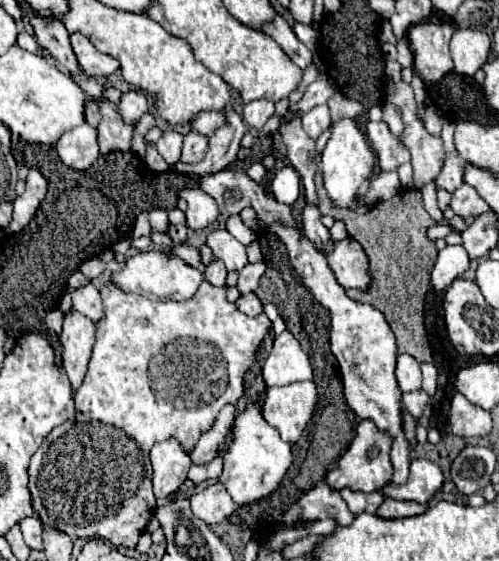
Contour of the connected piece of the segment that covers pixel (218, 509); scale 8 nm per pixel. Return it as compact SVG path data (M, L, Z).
M215 482L215 484L195 492L189 498L189 502L191 502L191 512L207 524L223 522L237 508L237 504L231 500L231 496L227 494L227 490L221 482Z

